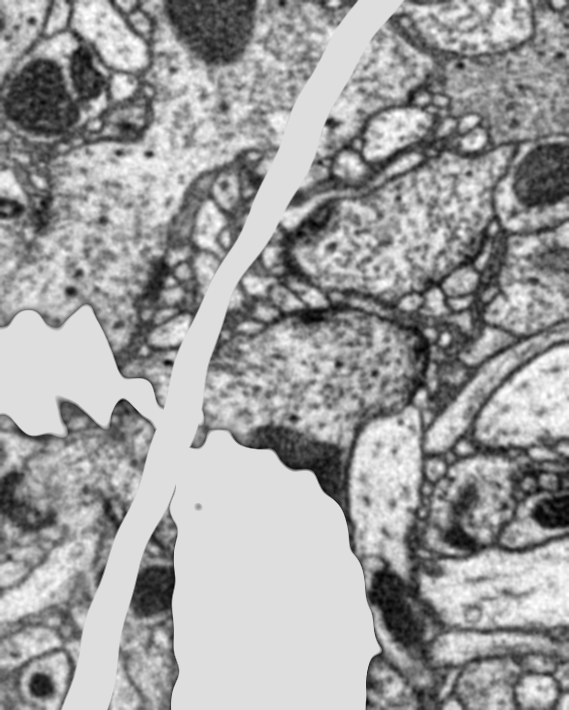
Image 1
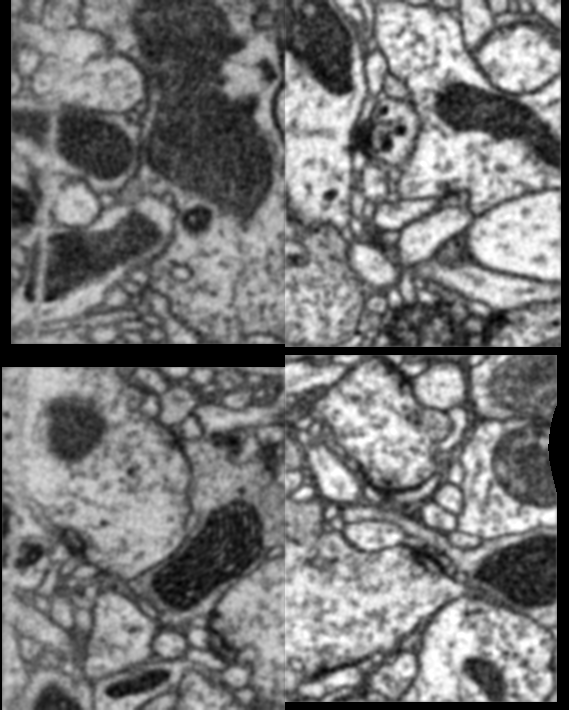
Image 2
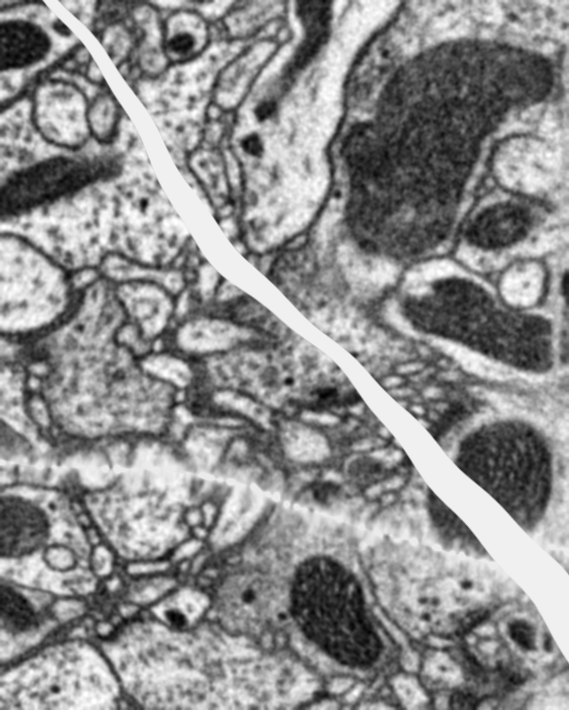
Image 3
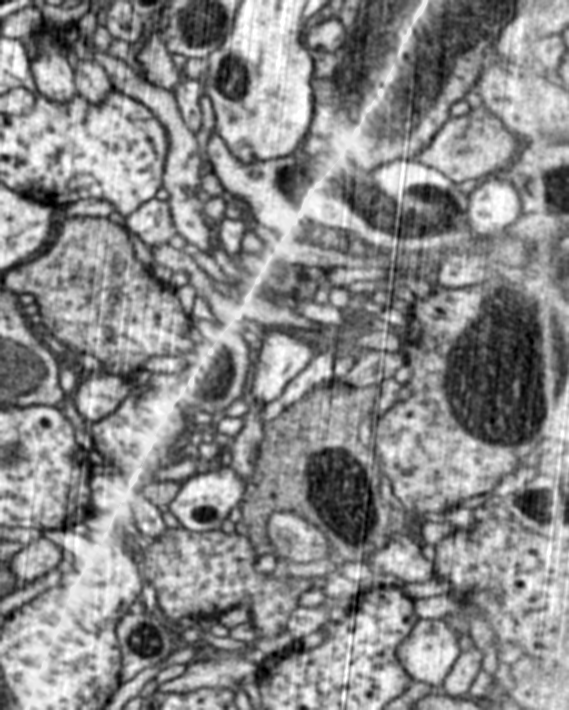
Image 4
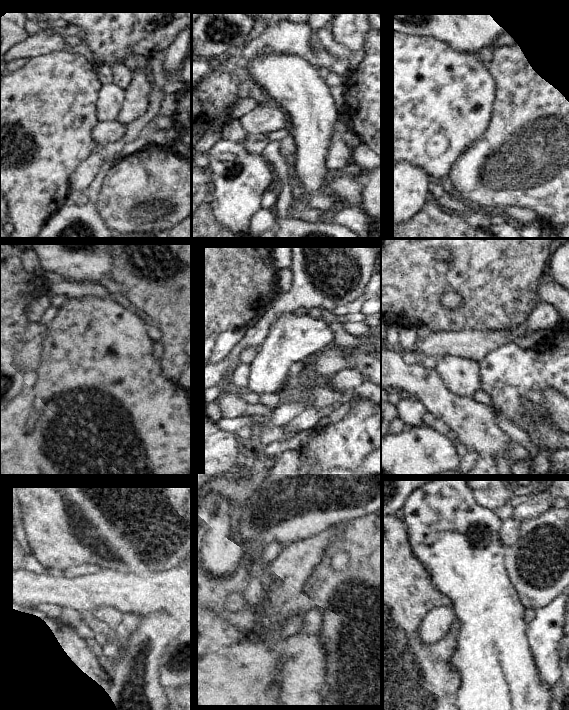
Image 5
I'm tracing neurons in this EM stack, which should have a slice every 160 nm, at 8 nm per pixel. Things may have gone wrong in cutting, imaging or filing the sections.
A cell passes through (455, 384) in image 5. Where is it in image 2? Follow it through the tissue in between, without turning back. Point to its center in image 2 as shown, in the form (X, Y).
(419, 242)

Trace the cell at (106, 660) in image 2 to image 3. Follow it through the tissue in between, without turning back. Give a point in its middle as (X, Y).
(415, 701)

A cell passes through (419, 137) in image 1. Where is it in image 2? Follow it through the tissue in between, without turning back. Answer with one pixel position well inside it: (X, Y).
(369, 536)

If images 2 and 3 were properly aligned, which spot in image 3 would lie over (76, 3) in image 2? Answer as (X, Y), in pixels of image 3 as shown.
(555, 75)

